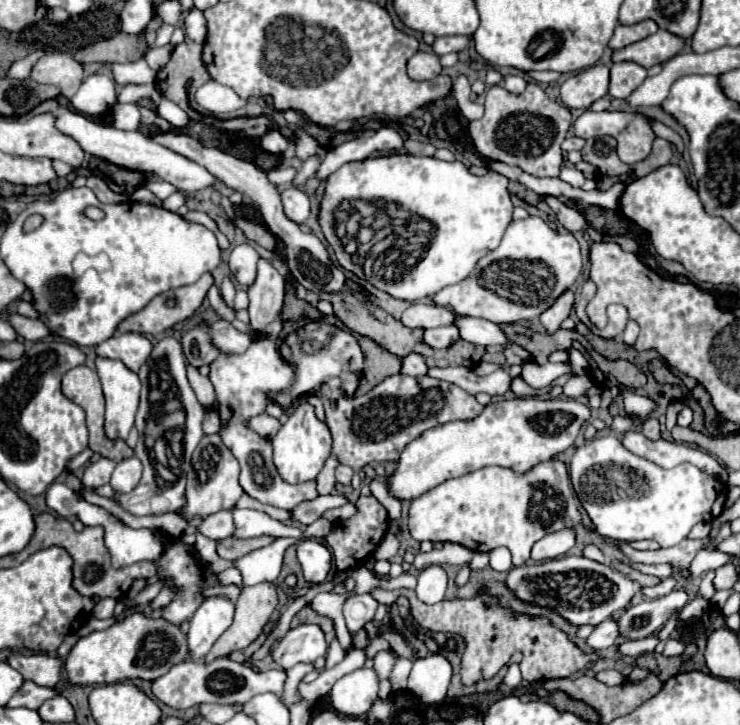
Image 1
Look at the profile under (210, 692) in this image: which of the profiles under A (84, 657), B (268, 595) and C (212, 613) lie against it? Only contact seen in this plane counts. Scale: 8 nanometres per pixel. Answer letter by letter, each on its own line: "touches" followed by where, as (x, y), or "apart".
A: touches (170, 669)
B: touches (214, 659)
C: touches (194, 660)

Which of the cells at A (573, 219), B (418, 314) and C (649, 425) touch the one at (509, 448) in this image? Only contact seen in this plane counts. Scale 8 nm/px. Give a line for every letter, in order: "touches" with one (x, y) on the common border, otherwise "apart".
A: apart
B: apart
C: apart

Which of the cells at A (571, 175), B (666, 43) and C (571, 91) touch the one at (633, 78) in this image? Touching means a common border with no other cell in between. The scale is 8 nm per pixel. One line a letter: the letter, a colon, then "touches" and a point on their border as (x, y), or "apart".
A: apart
B: touches (632, 61)
C: touches (609, 81)

